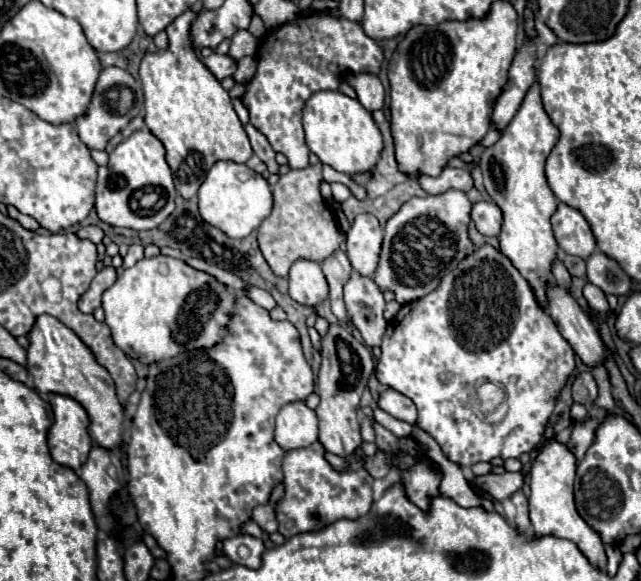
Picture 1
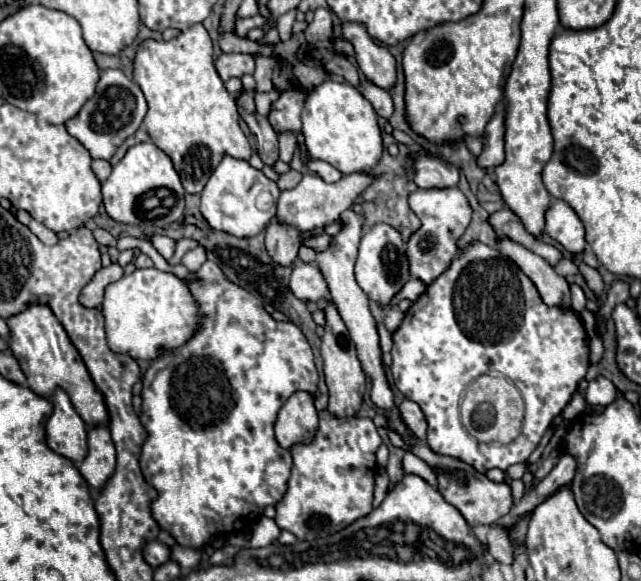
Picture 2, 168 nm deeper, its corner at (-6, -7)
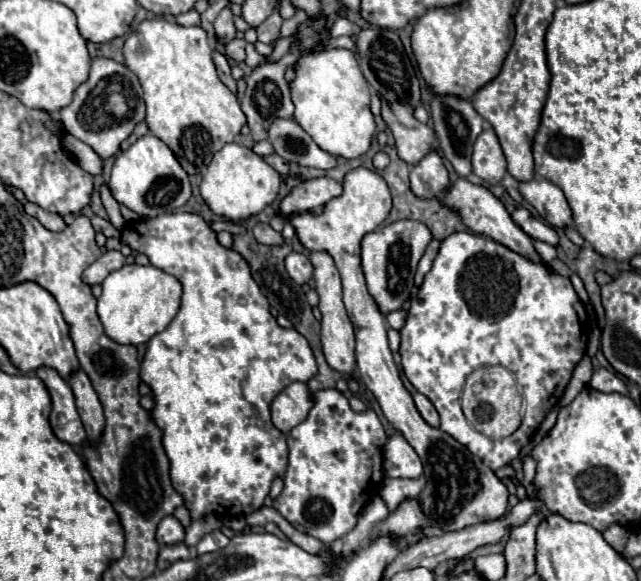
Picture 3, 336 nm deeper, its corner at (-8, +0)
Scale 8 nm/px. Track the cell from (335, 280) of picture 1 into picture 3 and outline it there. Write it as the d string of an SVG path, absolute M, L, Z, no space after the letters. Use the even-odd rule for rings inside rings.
M356 168L344 178L344 194L340 198L332 198L320 216L314 214L298 214L290 218L296 228L296 234L302 246L308 252L326 252L334 258L336 268L342 278L342 292L348 316L354 324L356 334L356 364L364 386L376 396L386 420L394 426L398 434L406 438L406 442L416 450L424 464L426 486L422 488L418 500L424 508L426 520L432 530L462 530L464 526L472 526L478 522L488 522L500 518L508 510L508 490L498 480L498 476L482 464L466 446L456 442L450 434L428 426L414 402L410 392L404 388L398 368L392 360L392 352L388 348L386 338L386 318L378 310L374 298L368 294L364 274L360 270L360 238L366 232L376 230L388 210L392 208L390 192L386 182L368 168Z

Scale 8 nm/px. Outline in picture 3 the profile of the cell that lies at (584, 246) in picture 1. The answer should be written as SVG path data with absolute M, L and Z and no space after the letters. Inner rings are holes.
M534 178L530 182L520 184L520 192L524 200L530 202L538 210L542 220L548 222L550 226L556 228L572 226L572 210L568 206L564 192L556 184Z

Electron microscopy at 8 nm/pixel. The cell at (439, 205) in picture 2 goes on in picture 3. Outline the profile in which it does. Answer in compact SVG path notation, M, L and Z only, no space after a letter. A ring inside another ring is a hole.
M434 150L428 154L420 164L410 168L410 190L414 196L428 200L432 196L438 196L444 192L444 188L450 184L448 170L442 164L442 158Z

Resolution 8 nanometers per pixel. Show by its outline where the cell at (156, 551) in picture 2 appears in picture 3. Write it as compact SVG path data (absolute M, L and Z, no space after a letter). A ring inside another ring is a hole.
M168 516L160 522L158 532L156 532L156 540L160 546L172 546L184 540L184 528L180 526L180 522L174 516Z

